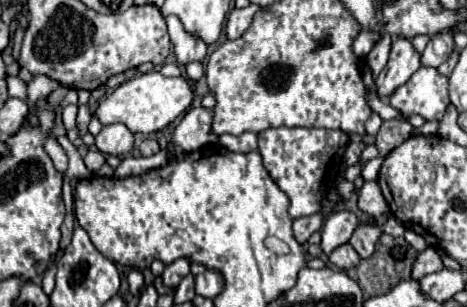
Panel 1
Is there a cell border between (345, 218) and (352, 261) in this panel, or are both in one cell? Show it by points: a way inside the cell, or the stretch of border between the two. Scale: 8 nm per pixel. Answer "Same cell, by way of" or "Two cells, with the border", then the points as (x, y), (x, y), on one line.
Two cells, with the border (327, 256), (330, 255), (330, 253), (332, 253), (332, 251), (334, 251), (336, 247), (340, 247), (340, 245), (344, 245), (344, 243), (349, 242)

